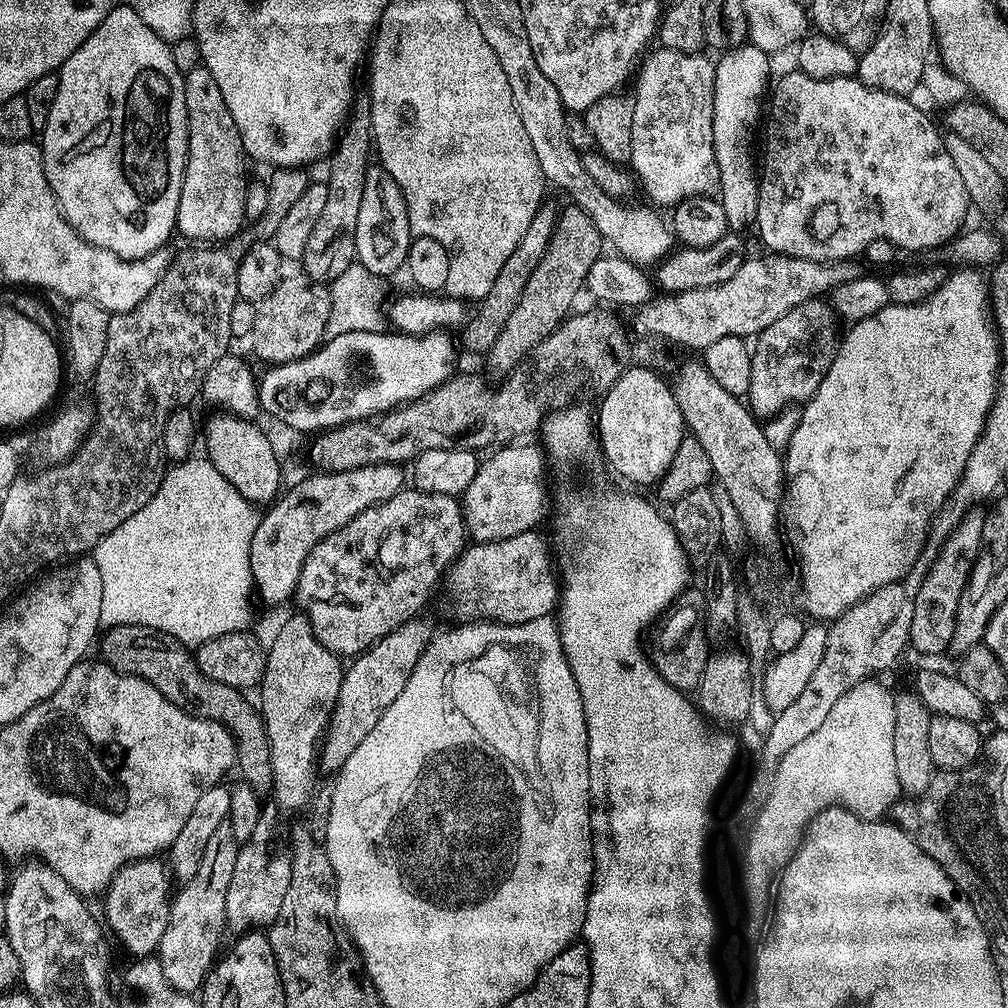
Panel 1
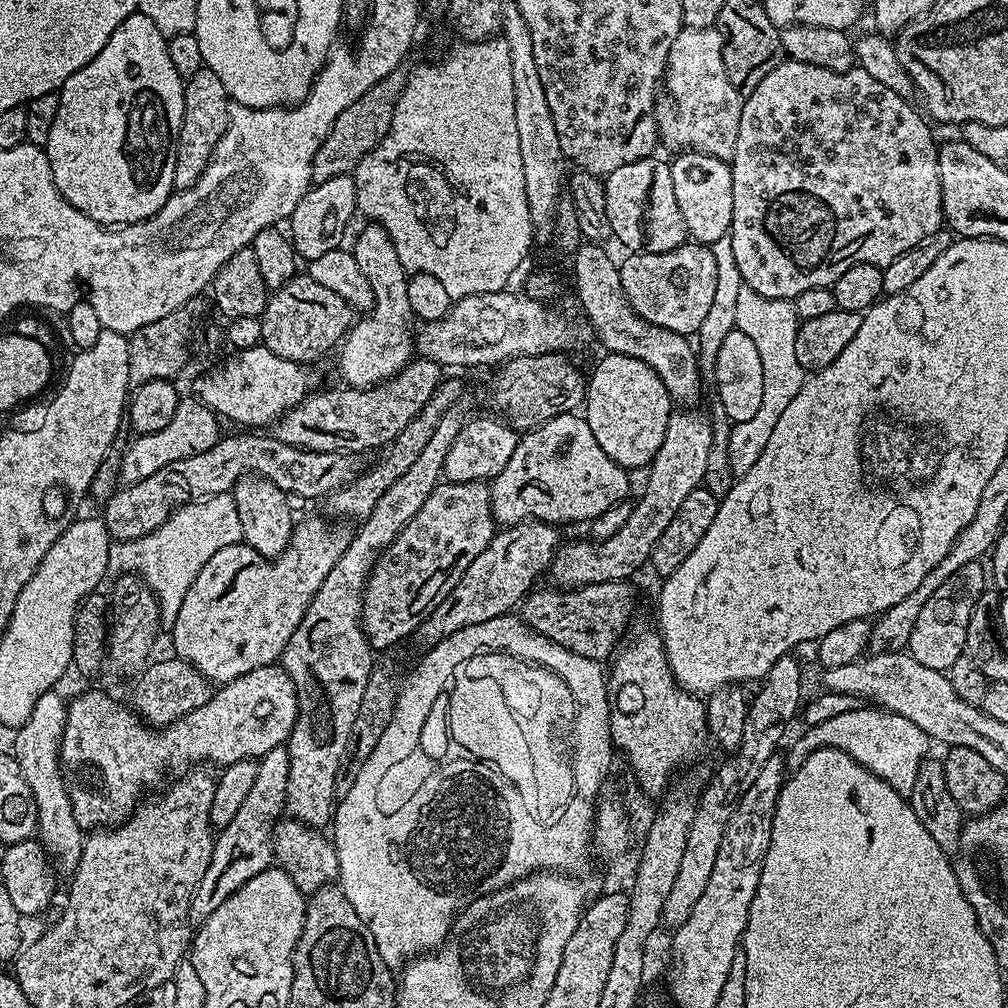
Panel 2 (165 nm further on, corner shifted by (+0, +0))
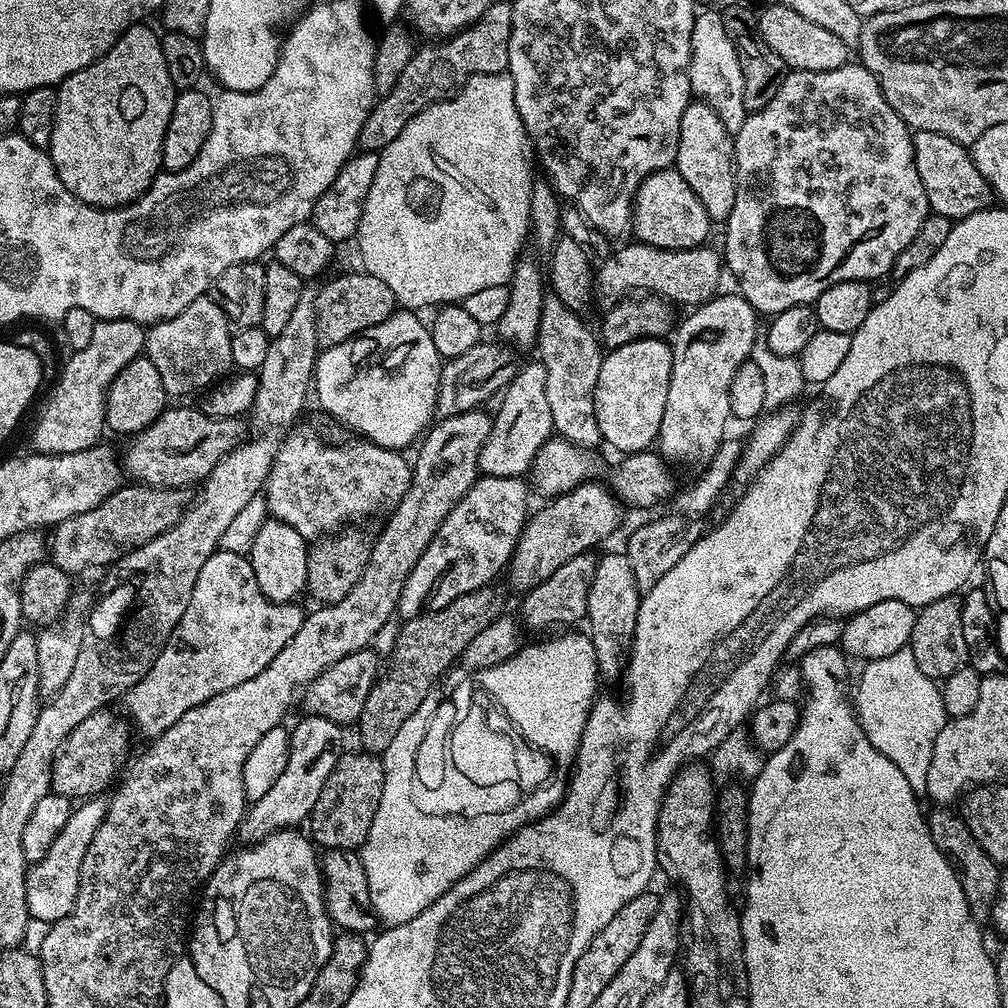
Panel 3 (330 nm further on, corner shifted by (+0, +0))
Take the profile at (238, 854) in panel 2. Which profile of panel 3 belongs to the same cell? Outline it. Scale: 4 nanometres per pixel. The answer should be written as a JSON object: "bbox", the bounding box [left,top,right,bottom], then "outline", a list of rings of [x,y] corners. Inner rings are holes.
{"bbox":[238,714,345,842],"outline":[[[308,714],[305,717],[305,720],[297,722],[296,729],[294,727],[291,729],[290,758],[286,762],[286,770],[282,770],[278,782],[274,782],[274,786],[270,786],[270,790],[266,790],[266,794],[262,794],[262,798],[251,801],[250,807],[244,813],[243,820],[240,821],[238,836],[239,839],[244,839],[244,842],[265,840],[267,836],[281,832],[283,828],[295,829],[303,820],[305,823],[311,817],[327,778],[330,777],[335,764],[339,762],[342,749],[345,747],[345,745],[343,746],[344,736],[340,733],[343,732],[341,725],[330,722],[330,718],[322,718],[315,714]]]}

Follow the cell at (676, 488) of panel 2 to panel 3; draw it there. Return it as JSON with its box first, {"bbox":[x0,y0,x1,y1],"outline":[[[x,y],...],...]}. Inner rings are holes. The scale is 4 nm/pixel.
{"bbox":[658,294,758,465],"outline":[[[717,294],[705,304],[693,307],[684,321],[674,328],[670,391],[666,393],[666,410],[658,437],[658,451],[665,460],[685,460],[703,465],[717,452],[726,439],[724,431],[733,419],[730,406],[730,384],[738,366],[752,355],[758,343],[758,313],[739,294]]]}

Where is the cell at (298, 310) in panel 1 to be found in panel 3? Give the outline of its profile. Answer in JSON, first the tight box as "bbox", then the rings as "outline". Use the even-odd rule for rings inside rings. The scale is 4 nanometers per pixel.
{"bbox":[316,271,397,349],"outline":[[[366,271],[348,272],[330,281],[316,293],[316,333],[321,349],[332,348],[370,326],[378,326],[378,322],[386,322],[386,318],[390,318],[397,308],[394,294],[390,294],[390,286]]]}

